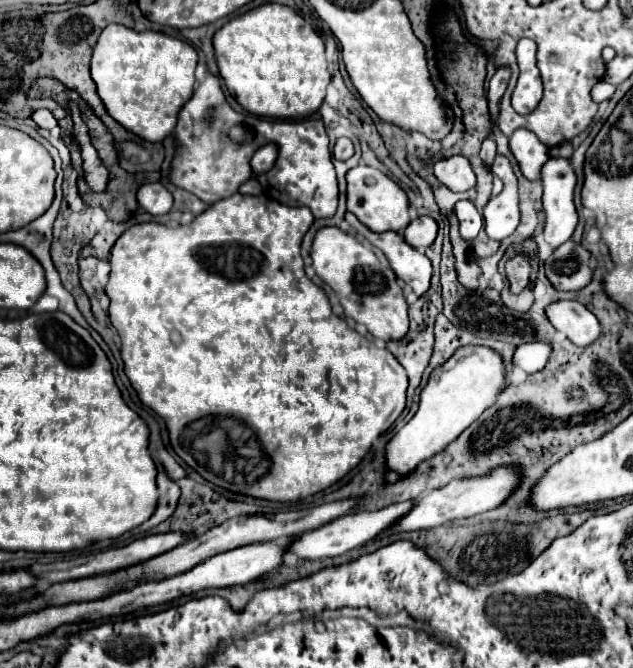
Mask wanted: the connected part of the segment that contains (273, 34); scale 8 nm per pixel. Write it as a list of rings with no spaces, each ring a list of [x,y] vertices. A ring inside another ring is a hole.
[[[267,3],[231,19],[215,33],[213,47],[227,91],[245,111],[275,119],[305,119],[321,107],[327,85],[331,83],[331,73],[325,59],[325,43],[321,35],[291,7]]]

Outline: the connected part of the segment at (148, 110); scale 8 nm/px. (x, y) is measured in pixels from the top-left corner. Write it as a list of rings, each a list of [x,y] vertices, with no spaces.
[[[107,25],[91,59],[91,77],[109,115],[145,141],[167,139],[195,83],[197,51],[175,37],[157,31],[137,33],[125,25]]]

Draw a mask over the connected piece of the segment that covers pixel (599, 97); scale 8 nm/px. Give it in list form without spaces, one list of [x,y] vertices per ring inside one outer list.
[[[599,81],[593,89],[591,89],[591,97],[595,103],[601,103],[605,99],[609,99],[615,93],[615,85],[609,85],[607,81]]]

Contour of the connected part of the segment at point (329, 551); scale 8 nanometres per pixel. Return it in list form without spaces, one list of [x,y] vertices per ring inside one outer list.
[[[403,501],[403,503],[395,503],[377,511],[357,511],[357,513],[349,513],[343,515],[311,533],[303,533],[299,535],[293,543],[289,553],[295,553],[299,559],[321,559],[321,557],[335,557],[335,555],[343,555],[355,547],[361,547],[365,543],[369,543],[371,539],[375,539],[377,535],[381,535],[383,531],[391,529],[395,525],[395,521],[399,521],[399,517],[407,515],[407,511],[411,511],[411,507],[415,505],[415,501]]]

